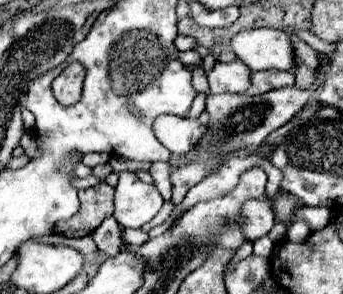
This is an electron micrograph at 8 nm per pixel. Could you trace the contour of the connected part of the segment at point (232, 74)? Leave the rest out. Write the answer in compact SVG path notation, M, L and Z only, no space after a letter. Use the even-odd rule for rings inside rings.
M233 60L229 64L215 62L215 66L207 72L211 94L223 94L223 92L243 94L249 88L249 74L251 70L239 60Z

